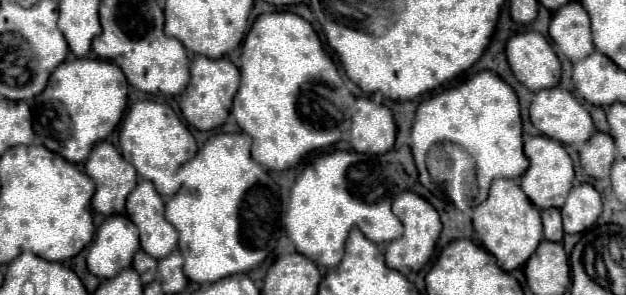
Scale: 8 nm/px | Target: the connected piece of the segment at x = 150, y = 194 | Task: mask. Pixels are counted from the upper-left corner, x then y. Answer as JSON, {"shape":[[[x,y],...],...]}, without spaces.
{"shape":[[[139,180],[125,204],[127,216],[137,224],[141,248],[153,258],[165,258],[177,248],[179,234],[163,214],[163,198],[149,180]]]}

